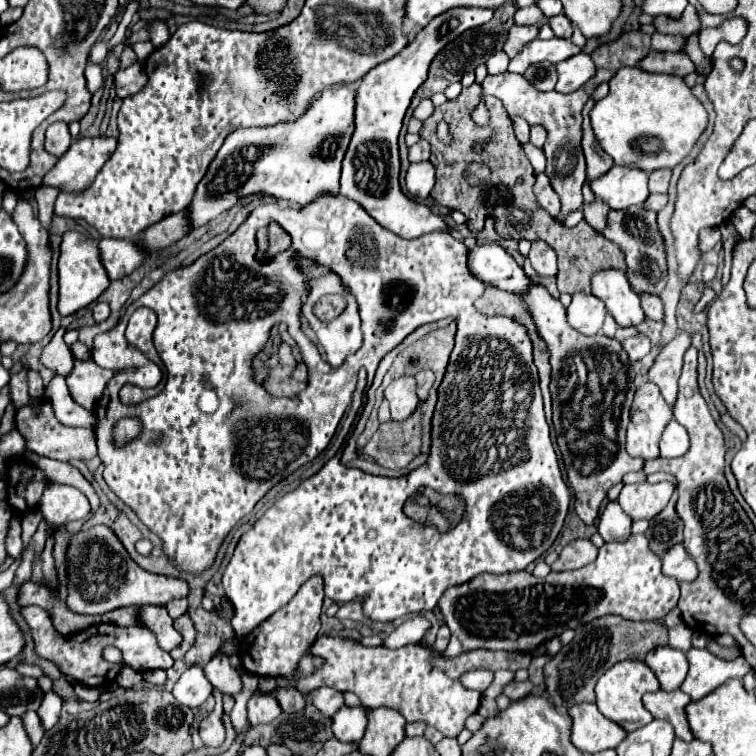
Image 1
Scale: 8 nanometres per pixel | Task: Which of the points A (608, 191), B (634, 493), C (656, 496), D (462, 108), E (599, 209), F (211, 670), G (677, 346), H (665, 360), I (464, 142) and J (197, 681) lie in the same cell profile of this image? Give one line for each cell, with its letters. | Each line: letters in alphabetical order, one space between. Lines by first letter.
A
B C
D I
E
F
G H
J

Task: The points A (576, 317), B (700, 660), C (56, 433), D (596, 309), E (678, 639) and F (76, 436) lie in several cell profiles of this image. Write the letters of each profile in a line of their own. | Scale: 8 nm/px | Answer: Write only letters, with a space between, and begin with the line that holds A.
A D
B
C F
E

